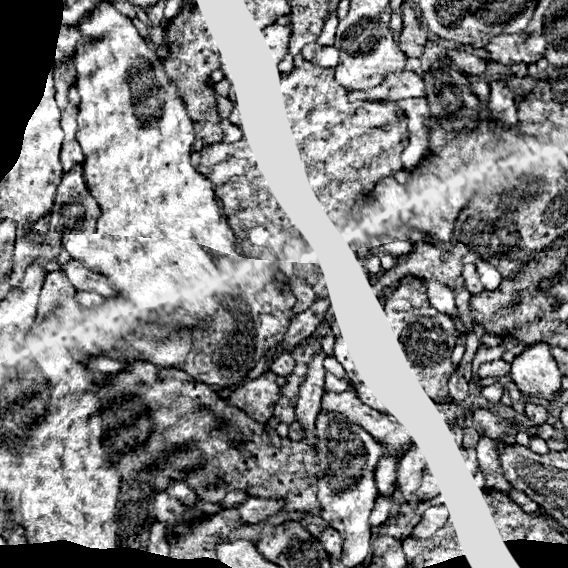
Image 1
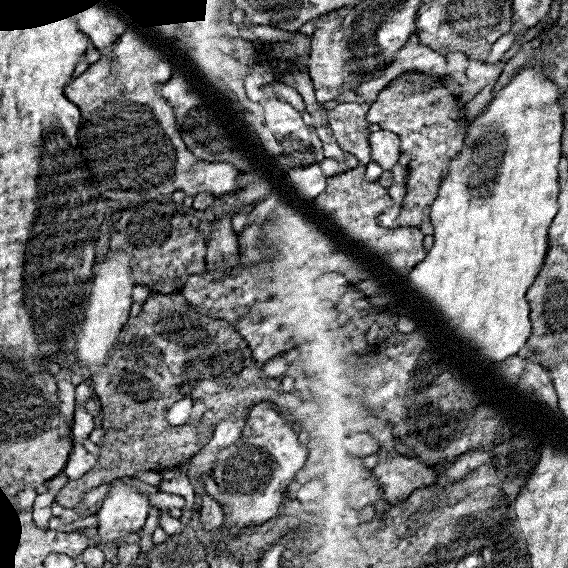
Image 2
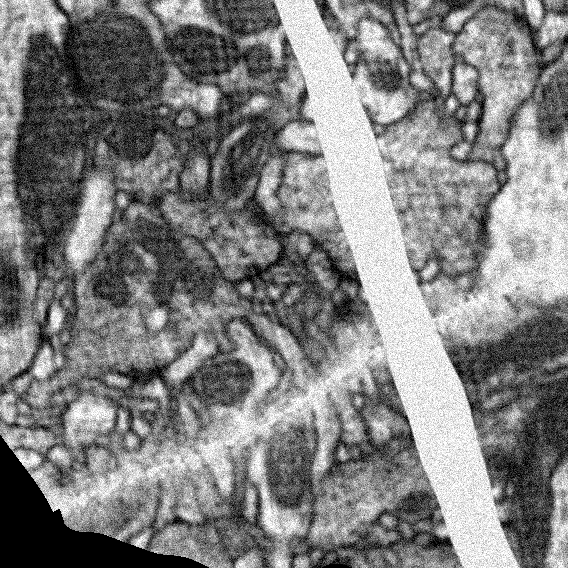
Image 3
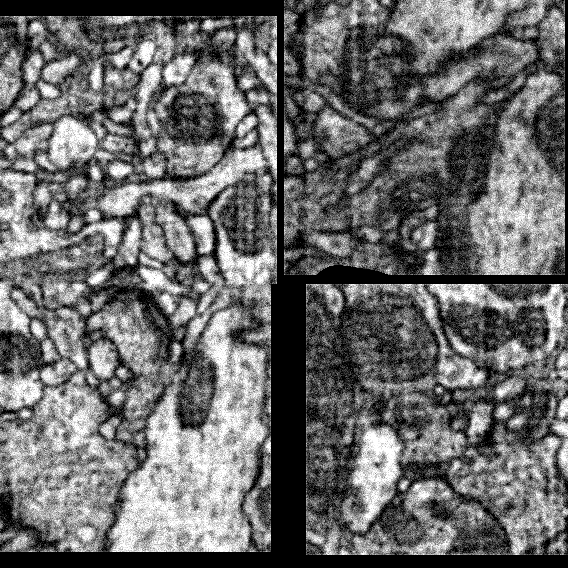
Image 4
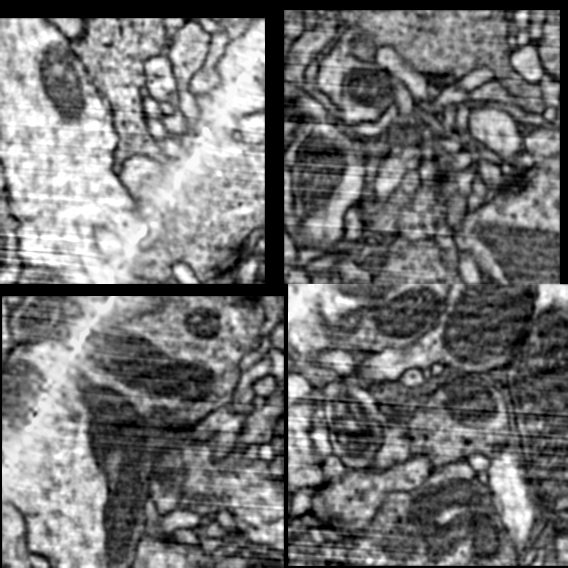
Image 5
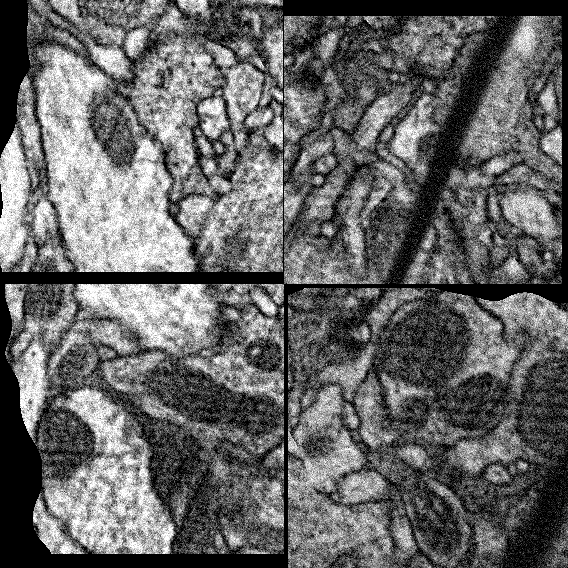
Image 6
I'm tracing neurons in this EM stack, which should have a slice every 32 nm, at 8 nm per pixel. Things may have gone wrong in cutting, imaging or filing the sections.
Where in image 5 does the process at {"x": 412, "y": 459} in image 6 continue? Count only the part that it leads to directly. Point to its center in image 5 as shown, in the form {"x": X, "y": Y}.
{"x": 337, "y": 360}

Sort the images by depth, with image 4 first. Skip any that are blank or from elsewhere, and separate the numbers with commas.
4, 1, 2, 3, 6, 5

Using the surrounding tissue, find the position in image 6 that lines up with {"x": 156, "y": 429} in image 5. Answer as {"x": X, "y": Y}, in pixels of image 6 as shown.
{"x": 221, "y": 463}

